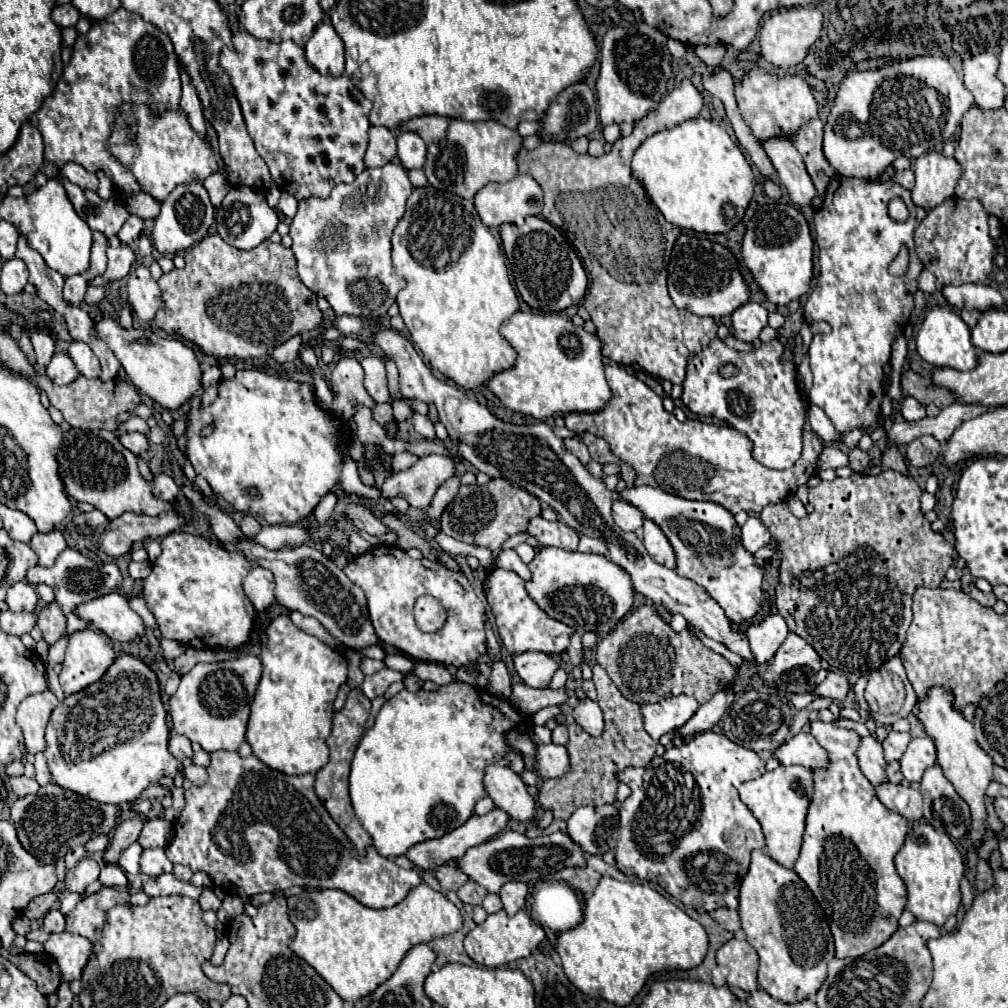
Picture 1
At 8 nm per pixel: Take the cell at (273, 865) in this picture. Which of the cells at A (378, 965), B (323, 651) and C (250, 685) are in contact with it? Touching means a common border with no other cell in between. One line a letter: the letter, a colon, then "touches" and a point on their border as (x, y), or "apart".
A: touches (362, 903)
B: touches (279, 770)
C: touches (224, 750)

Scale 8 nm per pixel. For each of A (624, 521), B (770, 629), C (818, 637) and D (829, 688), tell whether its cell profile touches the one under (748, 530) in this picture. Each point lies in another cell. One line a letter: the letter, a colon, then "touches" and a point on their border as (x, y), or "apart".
A: apart
B: apart
C: touches (765, 527)
D: apart

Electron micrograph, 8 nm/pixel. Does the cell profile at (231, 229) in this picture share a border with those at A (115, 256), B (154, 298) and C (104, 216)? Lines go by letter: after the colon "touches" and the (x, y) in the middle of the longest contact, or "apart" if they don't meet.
A: apart
B: apart
C: apart

